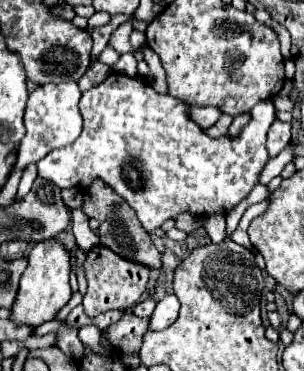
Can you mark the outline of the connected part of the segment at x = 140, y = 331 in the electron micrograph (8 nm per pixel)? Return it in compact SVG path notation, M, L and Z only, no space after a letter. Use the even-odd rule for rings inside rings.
M124 313L120 317L120 321L116 321L114 325L110 325L102 331L102 337L106 337L106 341L114 349L128 355L142 347L142 337L144 337L146 329L148 329L148 319L140 319L132 313Z

